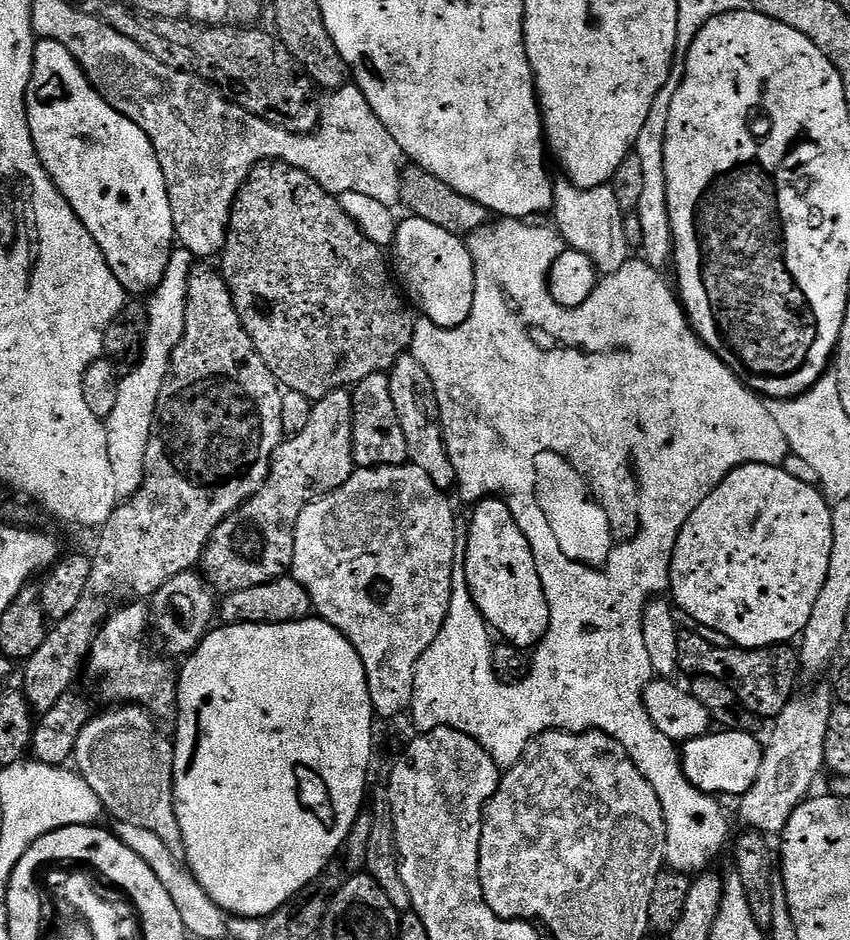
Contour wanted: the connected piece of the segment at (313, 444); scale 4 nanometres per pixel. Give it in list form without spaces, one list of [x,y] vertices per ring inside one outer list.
[[[340,388],[312,404],[306,428],[276,447],[262,487],[214,530],[198,565],[204,579],[220,594],[280,579],[292,567],[298,514],[313,500],[338,490],[353,471],[352,394]]]

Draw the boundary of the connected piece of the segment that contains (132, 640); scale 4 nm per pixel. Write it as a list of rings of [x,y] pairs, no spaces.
[[[132,602],[125,608],[111,613],[92,641],[86,659],[86,668],[96,676],[104,676],[104,696],[112,702],[127,702],[145,709],[157,725],[175,725],[177,673],[167,664],[169,661],[155,660],[144,641],[150,632],[150,612],[143,603]]]

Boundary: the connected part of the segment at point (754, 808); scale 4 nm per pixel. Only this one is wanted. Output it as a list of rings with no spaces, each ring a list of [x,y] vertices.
[[[820,688],[817,692],[810,693],[809,696],[800,695],[793,695],[788,705],[775,717],[776,725],[772,728],[772,737],[769,738],[768,744],[766,740],[762,766],[754,778],[754,786],[750,786],[750,790],[746,790],[746,794],[738,800],[740,816],[748,823],[745,825],[761,834],[783,833],[786,822],[792,817],[796,807],[804,803],[806,797],[813,791],[811,788],[815,786],[820,771],[823,773],[826,768],[824,751],[826,750],[826,730],[834,707],[833,693],[829,689],[827,692],[826,689]]]

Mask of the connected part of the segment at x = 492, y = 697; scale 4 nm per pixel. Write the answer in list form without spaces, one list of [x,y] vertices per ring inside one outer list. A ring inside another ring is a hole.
[[[500,218],[495,222],[482,225],[466,238],[468,253],[472,255],[470,318],[466,318],[466,322],[462,322],[462,326],[457,328],[435,328],[431,321],[425,318],[417,319],[412,325],[410,355],[419,362],[422,370],[426,370],[432,383],[434,408],[438,413],[440,431],[444,433],[444,450],[456,475],[454,492],[457,492],[468,506],[475,506],[485,498],[499,498],[508,505],[508,513],[514,518],[518,530],[522,530],[522,534],[526,534],[526,542],[530,542],[534,566],[538,570],[538,578],[550,606],[550,626],[544,639],[531,653],[532,664],[536,668],[532,680],[528,680],[524,688],[509,690],[501,686],[494,667],[494,640],[468,589],[464,573],[464,545],[457,542],[454,546],[454,578],[446,622],[438,638],[430,642],[426,654],[422,654],[422,658],[416,663],[414,698],[410,709],[412,724],[417,733],[429,732],[435,728],[458,730],[474,738],[474,742],[478,742],[478,746],[482,746],[482,750],[486,750],[486,754],[490,754],[490,758],[498,766],[503,765],[503,760],[505,765],[515,764],[533,736],[540,736],[544,732],[605,732],[621,744],[626,754],[630,754],[642,778],[646,778],[646,782],[654,786],[654,794],[658,794],[658,802],[662,806],[666,822],[664,858],[667,867],[673,872],[699,874],[711,869],[712,863],[719,858],[720,851],[728,840],[728,820],[720,809],[721,801],[717,797],[707,796],[684,777],[684,771],[680,769],[680,749],[677,741],[666,738],[666,734],[657,730],[646,714],[644,688],[654,679],[654,673],[650,666],[650,654],[646,654],[646,642],[642,642],[640,619],[649,600],[669,591],[668,575],[672,565],[672,551],[686,518],[694,514],[698,502],[702,502],[702,498],[711,494],[735,468],[741,468],[743,464],[783,465],[783,460],[789,459],[790,456],[788,443],[782,430],[778,430],[778,422],[774,422],[774,418],[768,413],[765,401],[739,376],[735,376],[692,331],[677,293],[669,281],[669,285],[664,281],[665,273],[661,269],[650,266],[642,258],[630,258],[618,270],[607,273],[597,283],[590,298],[582,302],[582,306],[563,308],[548,295],[550,255],[548,256],[547,230],[539,228],[536,222],[523,220]]]

